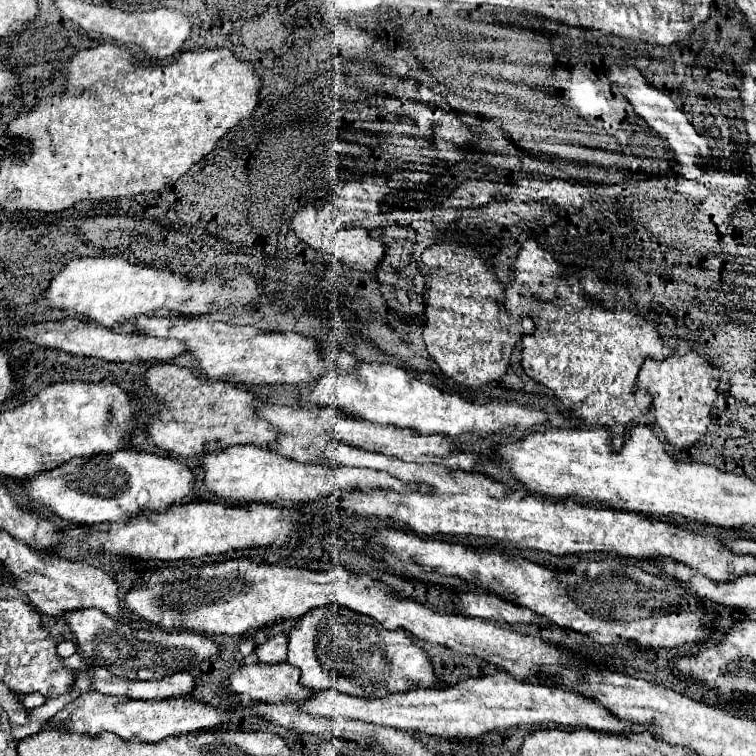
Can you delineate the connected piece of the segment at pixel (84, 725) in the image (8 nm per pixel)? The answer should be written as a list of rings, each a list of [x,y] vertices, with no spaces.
[[[96,689],[82,693],[78,699],[68,703],[56,717],[56,729],[66,729],[72,733],[96,735],[104,731],[116,733],[120,739],[130,741],[134,737],[142,737],[144,741],[160,741],[168,735],[180,735],[200,729],[212,729],[222,723],[228,723],[228,711],[214,707],[210,703],[202,703],[194,697],[184,699],[164,699],[164,701],[136,701],[126,695],[106,695]]]

